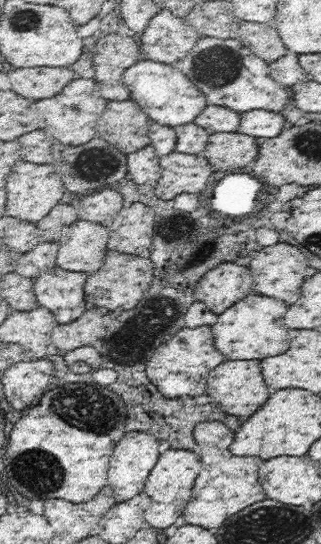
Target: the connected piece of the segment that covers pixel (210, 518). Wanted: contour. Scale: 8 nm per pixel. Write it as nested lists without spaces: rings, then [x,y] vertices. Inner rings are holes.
[[[220,421],[201,422],[194,427],[193,437],[196,452],[202,458],[202,468],[191,490],[192,500],[184,508],[184,520],[188,524],[202,528],[220,528],[226,518],[234,516],[246,506],[267,499],[258,478],[258,468],[262,462],[256,456],[236,458],[229,449],[234,436],[234,431],[226,428]]]

